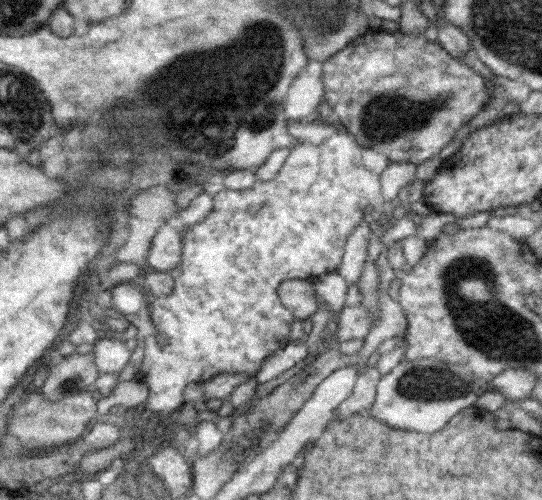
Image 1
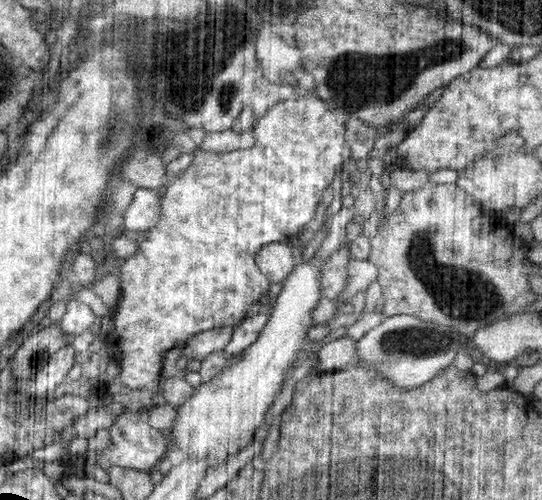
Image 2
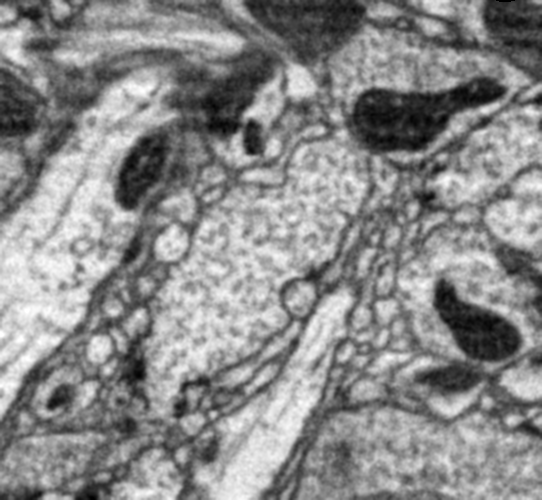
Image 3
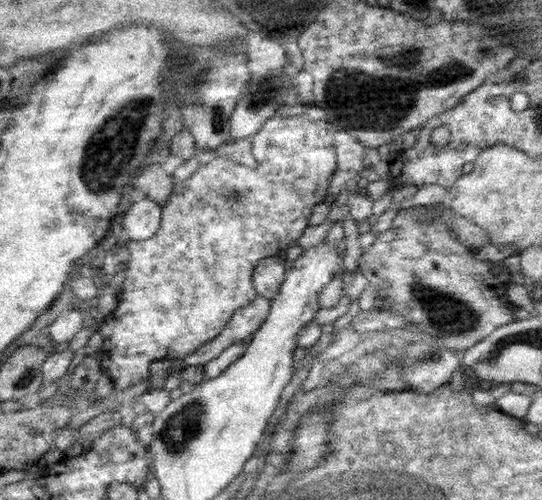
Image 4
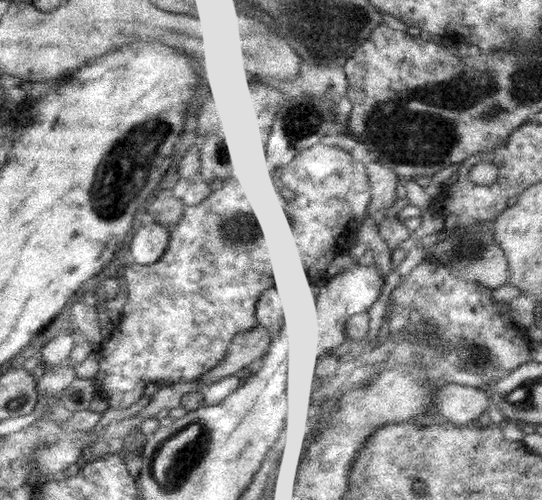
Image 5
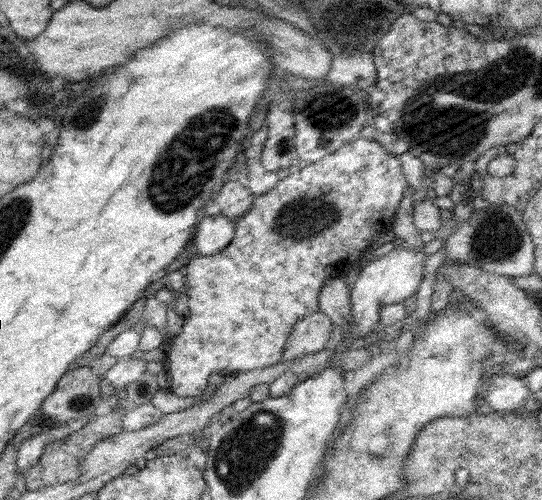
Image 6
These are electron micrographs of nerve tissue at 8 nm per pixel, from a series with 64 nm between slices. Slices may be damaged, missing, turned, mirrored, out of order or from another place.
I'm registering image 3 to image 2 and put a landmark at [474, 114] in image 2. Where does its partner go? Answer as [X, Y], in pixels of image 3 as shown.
[502, 155]

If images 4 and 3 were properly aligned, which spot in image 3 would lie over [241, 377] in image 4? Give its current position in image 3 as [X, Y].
[273, 398]

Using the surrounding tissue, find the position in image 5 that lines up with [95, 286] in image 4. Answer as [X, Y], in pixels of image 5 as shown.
[93, 310]

